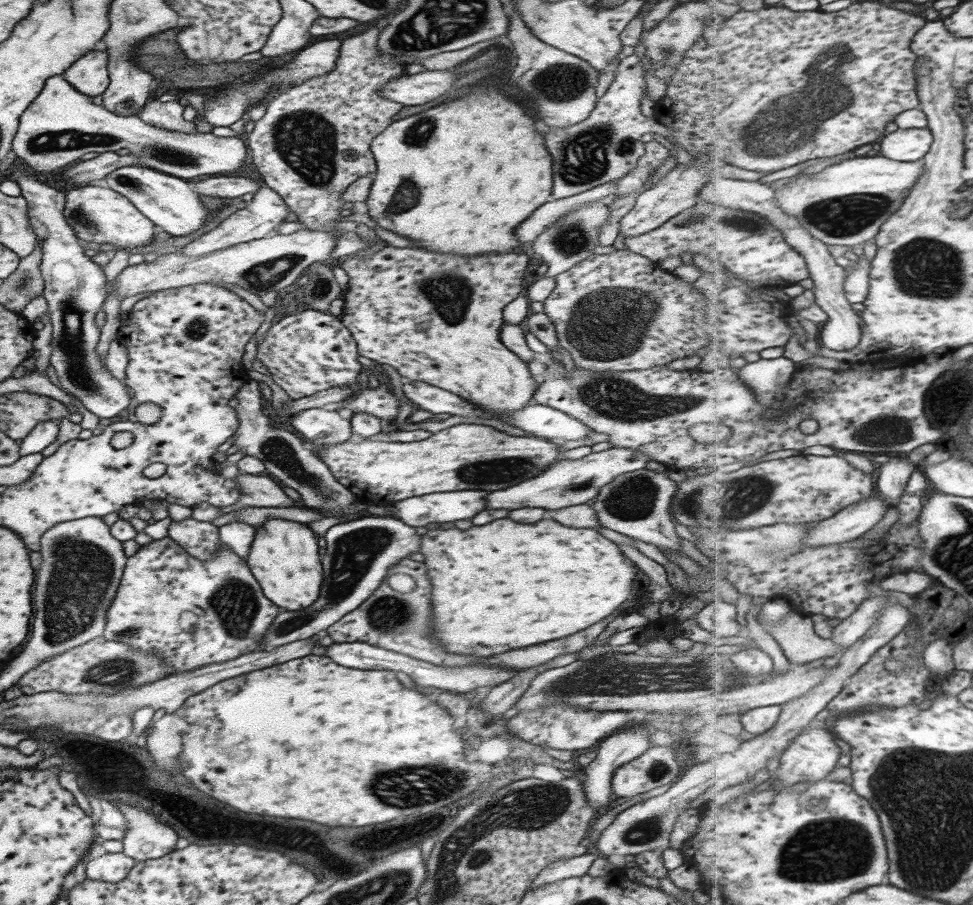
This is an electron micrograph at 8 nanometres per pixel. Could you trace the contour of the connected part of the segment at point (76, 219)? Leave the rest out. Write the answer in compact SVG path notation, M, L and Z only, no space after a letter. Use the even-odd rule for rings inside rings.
M81 185L63 195L65 204L62 210L67 224L71 225L76 237L97 244L112 244L119 249L139 248L149 244L157 228L145 218L124 196L110 188Z

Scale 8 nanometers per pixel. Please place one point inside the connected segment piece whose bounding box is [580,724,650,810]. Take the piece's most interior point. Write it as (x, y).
(620, 747)

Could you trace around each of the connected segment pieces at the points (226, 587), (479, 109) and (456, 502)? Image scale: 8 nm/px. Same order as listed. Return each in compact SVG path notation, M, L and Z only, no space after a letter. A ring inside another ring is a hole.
M165 535L163 538L157 540L151 539L151 542L140 546L133 555L126 558L115 596L113 597L113 601L111 601L111 605L109 605L109 609L106 611L106 621L102 637L105 640L125 642L129 648L158 656L162 660L162 664L171 668L171 674L187 672L188 670L195 670L205 665L233 660L242 654L251 652L251 650L257 650L259 648L259 642L257 640L265 634L271 621L278 615L279 611L275 607L275 604L272 604L269 599L262 595L259 583L250 573L246 561L240 556L237 556L231 549L225 548L219 551L212 559L199 560L187 554L169 535Z
M473 84L473 88L459 98L447 103L439 103L430 109L393 121L383 132L371 139L370 153L373 155L376 171L365 200L366 212L381 228L415 240L417 246L411 247L435 250L435 252L459 252L467 256L475 256L473 252L501 252L503 254L503 252L524 249L525 247L516 240L513 230L539 204L546 203L551 194L551 160L549 160L549 152L543 146L543 136L535 130L535 120L531 118L529 108L515 102L515 98L507 98L507 96L503 98L503 92L499 92L497 84L481 84L481 86Z
M455 490L407 497L388 504L392 515L403 524L422 527L430 522L467 520L485 508L487 492Z

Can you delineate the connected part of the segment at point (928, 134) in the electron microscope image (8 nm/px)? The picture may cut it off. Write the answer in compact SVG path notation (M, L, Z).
M925 128L897 129L880 142L880 154L898 160L913 162L921 160L931 150L934 142L932 130Z

